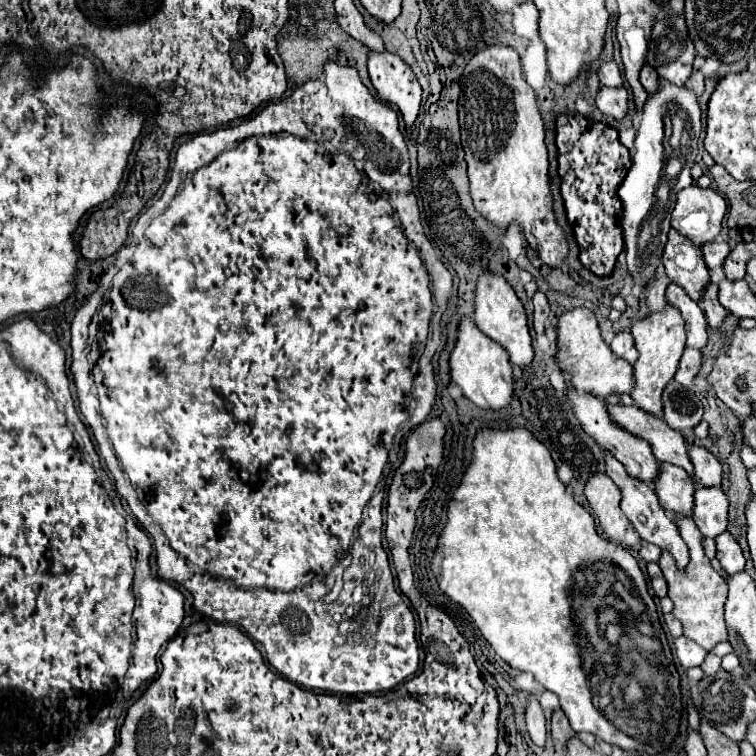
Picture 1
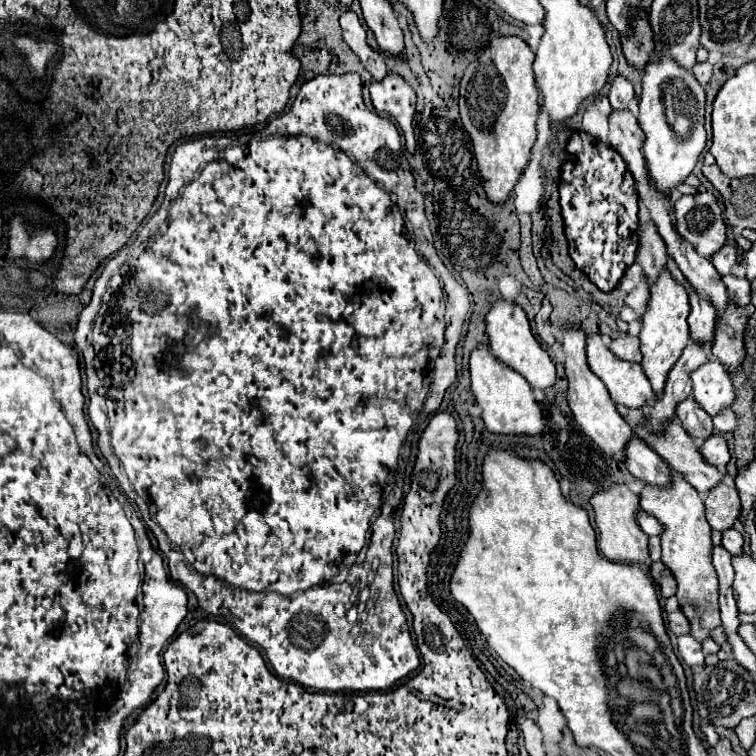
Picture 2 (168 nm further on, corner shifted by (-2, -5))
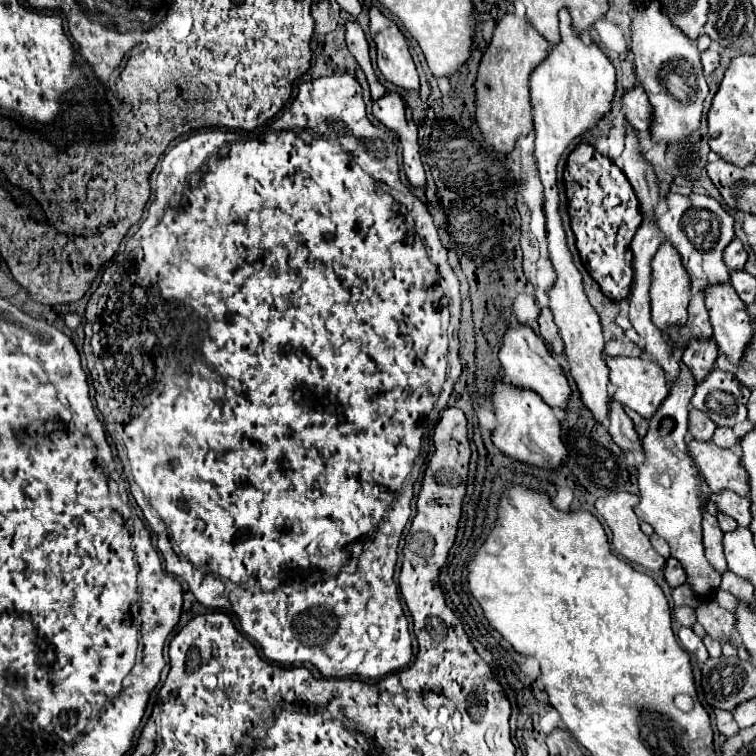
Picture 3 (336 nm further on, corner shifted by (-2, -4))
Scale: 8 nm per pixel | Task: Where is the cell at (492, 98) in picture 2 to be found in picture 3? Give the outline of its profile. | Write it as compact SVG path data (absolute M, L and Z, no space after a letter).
M505 15L493 33L493 39L479 63L475 77L475 121L495 153L509 155L519 137L531 133L531 103L529 103L529 75L545 59L549 43L539 35L527 19Z

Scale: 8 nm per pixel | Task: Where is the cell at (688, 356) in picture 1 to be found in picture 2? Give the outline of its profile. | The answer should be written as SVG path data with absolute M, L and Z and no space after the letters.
M709 360L691 374L691 380L693 380L693 398L709 416L717 416L721 410L733 406L735 388L723 364Z

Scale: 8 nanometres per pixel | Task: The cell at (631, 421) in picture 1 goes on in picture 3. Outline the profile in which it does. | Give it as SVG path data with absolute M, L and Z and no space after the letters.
M695 439L687 443L687 451L693 463L699 467L703 481L713 493L721 489L731 489L737 495L743 497L749 495L745 473L739 469L741 459L735 451L715 447L715 443L711 441L695 441Z

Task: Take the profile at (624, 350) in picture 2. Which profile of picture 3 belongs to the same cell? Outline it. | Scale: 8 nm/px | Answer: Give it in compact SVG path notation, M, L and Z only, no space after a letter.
M611 339L611 341L605 343L605 355L611 355L611 357L617 357L617 355L639 357L641 349L639 349L637 343L631 343L627 339Z

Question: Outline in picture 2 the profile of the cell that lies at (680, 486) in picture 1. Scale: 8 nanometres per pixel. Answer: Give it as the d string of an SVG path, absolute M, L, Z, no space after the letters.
M633 434L633 440L629 440L629 444L625 448L623 464L635 478L639 478L647 484L667 486L671 482L669 466L637 434Z

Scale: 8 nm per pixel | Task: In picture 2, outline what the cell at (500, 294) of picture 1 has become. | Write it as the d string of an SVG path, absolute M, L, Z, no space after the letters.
M497 300L493 304L493 308L489 310L489 314L487 314L487 334L489 334L489 350L491 350L491 354L499 362L503 362L509 368L513 368L515 372L519 372L533 388L547 390L557 382L555 362L549 358L547 350L541 348L541 344L531 334L529 320L527 320L521 306L513 304L513 302L507 302L507 300Z

